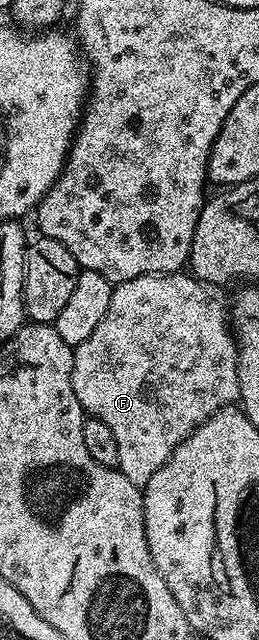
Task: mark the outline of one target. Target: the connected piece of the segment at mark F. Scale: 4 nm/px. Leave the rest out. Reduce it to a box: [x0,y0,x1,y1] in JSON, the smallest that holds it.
[73,271,239,485]

